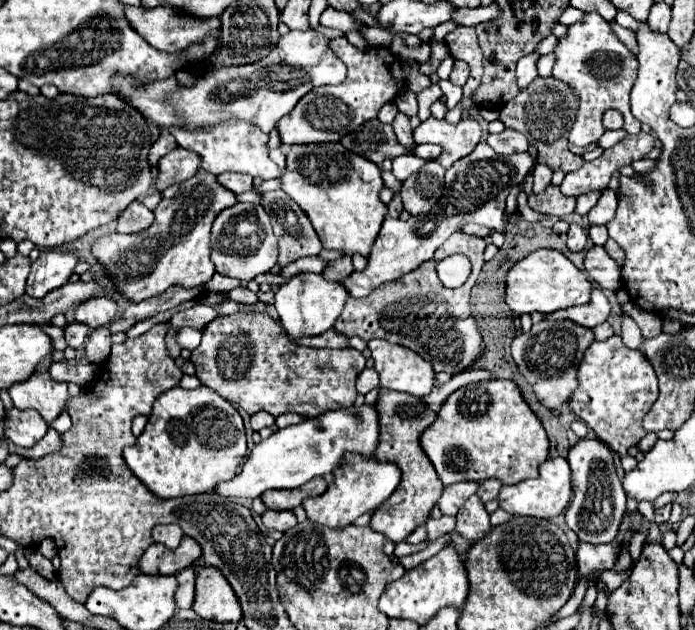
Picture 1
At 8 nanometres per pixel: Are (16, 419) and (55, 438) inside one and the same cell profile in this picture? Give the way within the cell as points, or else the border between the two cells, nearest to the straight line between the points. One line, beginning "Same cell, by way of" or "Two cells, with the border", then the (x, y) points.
Two cells, with the border (17, 446), (22, 448), (33, 448), (33, 445), (36, 445), (37, 441), (40, 441), (47, 434), (47, 431), (50, 428)

